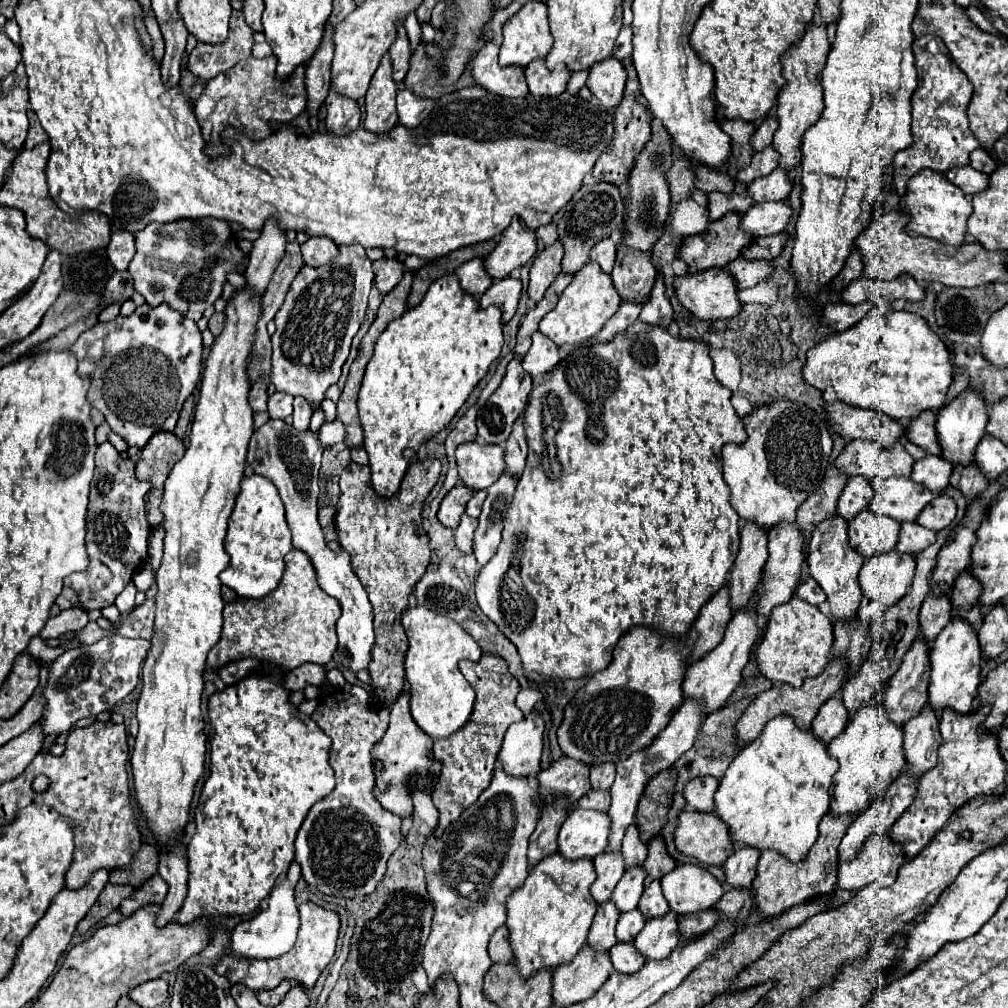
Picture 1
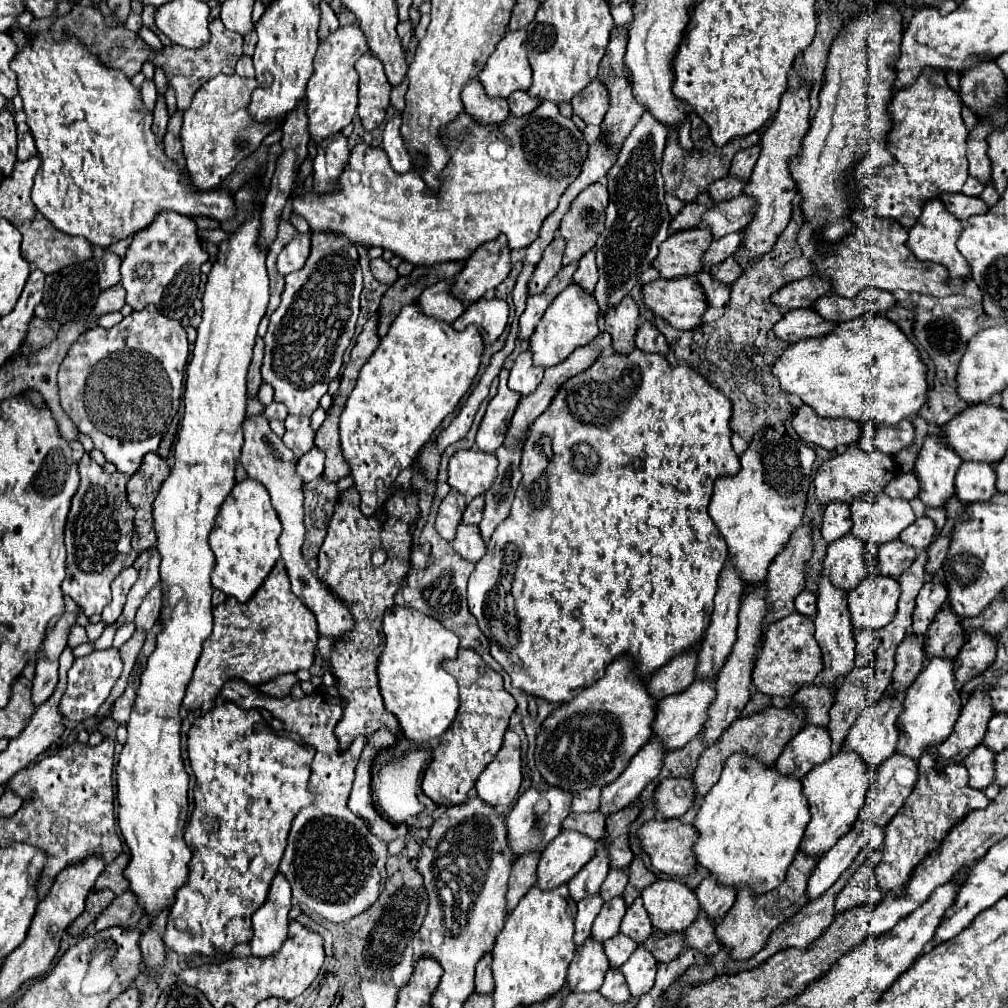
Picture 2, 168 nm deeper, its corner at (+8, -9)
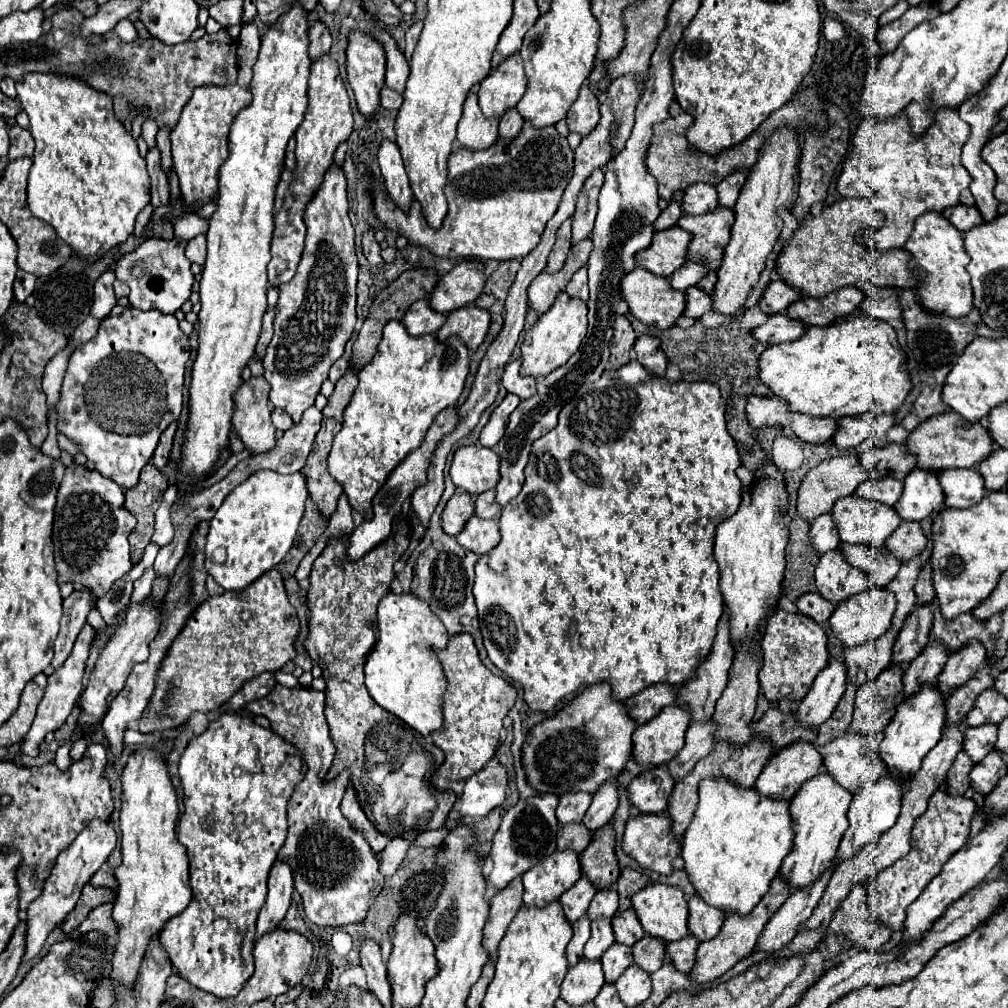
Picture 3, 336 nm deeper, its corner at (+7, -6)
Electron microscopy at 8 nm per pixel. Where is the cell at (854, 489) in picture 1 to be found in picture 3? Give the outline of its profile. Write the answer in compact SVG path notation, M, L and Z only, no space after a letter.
M830 513L816 517L816 521L812 521L808 535L810 535L810 545L818 555L824 555L840 545L840 537L838 537L836 525L832 523Z

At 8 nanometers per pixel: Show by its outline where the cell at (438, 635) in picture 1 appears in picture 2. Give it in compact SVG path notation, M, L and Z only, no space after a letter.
M393 606L385 612L383 618L383 632L385 632L385 650L379 658L379 688L381 696L385 700L387 710L391 710L401 726L401 734L411 740L411 742L429 742L431 738L439 738L451 728L451 722L455 720L457 708L459 708L459 690L457 682L451 674L443 670L443 660L447 658L457 658L459 650L459 638L441 626L439 620L415 612L407 606Z

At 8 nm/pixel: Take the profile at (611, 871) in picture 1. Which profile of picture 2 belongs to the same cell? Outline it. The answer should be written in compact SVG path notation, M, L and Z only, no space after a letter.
M597 892L597 894L591 894L591 898L583 898L583 902L579 902L577 906L579 906L579 912L575 918L575 944L579 946L591 934L593 920L597 918L603 906L603 898L599 898L599 892Z

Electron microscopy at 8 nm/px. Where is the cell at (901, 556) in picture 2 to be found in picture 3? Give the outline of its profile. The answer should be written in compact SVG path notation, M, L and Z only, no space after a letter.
M840 543L838 549L842 551L844 559L866 573L868 581L876 587L886 587L900 569L900 561L890 555L886 549L870 549L870 547L856 547L850 543Z

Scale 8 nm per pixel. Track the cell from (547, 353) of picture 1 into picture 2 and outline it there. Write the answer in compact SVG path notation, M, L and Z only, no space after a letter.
M531 350L521 352L509 374L509 388L519 392L521 396L527 396L539 386L539 382L543 380L543 372L545 370L541 366L533 366Z

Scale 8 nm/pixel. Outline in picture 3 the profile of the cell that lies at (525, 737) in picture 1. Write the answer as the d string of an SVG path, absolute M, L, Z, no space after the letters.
M488 761L482 771L466 779L458 819L488 815L506 799L506 791L508 791L506 769L500 763L496 763L496 767L490 767Z

